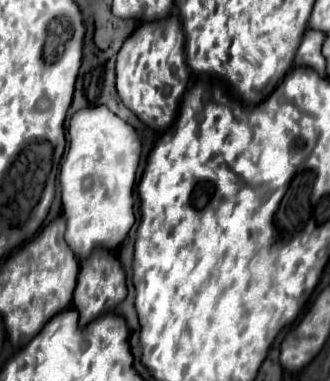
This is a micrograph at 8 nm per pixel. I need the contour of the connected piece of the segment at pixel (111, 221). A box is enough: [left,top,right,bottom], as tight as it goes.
[59,106,141,260]

